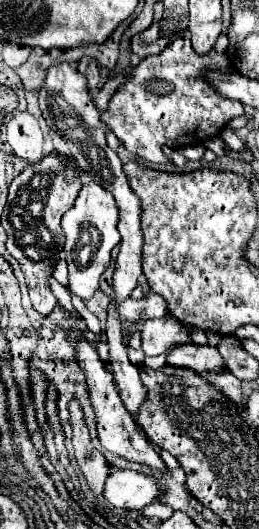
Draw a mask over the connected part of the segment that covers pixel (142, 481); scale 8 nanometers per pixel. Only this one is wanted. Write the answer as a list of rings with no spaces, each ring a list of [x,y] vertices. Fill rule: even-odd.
[[[113,469],[113,473],[105,481],[103,497],[117,509],[139,511],[145,505],[153,503],[159,491],[161,489],[157,481],[149,475],[141,475],[129,469]]]

